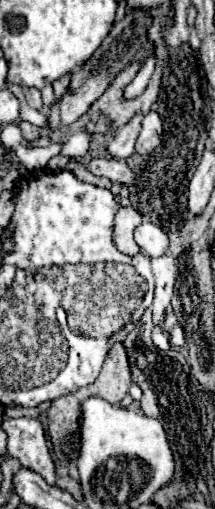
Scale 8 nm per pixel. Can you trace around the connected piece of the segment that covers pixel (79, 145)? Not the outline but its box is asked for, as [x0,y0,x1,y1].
[62,132,90,156]

